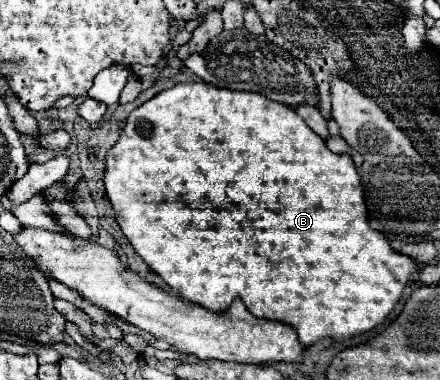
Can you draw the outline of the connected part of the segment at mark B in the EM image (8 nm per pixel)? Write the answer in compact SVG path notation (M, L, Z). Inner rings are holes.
M205 82L191 84L175 84L169 90L159 92L143 106L133 110L127 118L127 124L121 132L119 142L107 152L107 168L105 168L105 192L113 204L115 218L135 248L135 252L147 262L147 266L159 274L179 296L199 304L211 312L229 310L235 296L239 296L247 310L257 318L277 320L295 328L299 342L303 346L317 344L325 338L333 342L345 342L357 334L365 334L375 330L385 322L385 318L397 306L403 288L409 278L419 270L419 264L409 256L395 252L385 240L385 236L369 226L369 216L363 198L361 176L355 170L353 160L347 154L333 154L327 150L325 140L317 136L295 112L293 108L271 102L261 94L249 92L233 92L227 88L215 88Z

